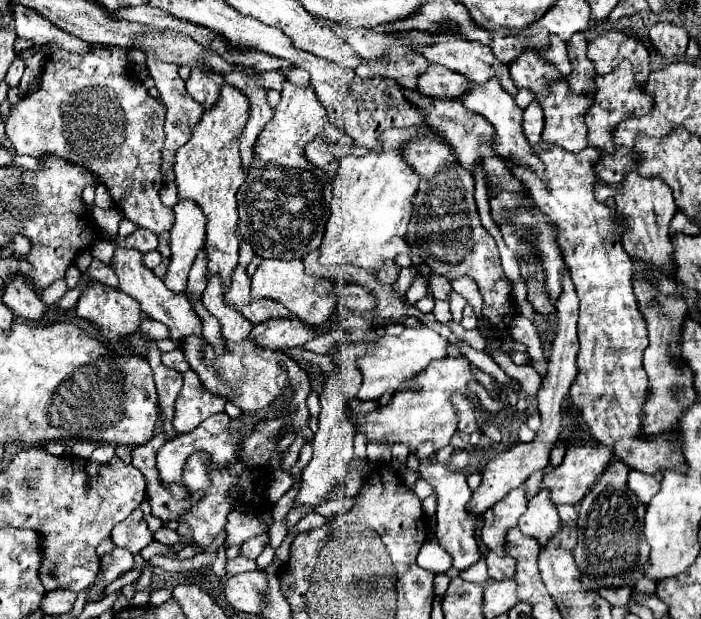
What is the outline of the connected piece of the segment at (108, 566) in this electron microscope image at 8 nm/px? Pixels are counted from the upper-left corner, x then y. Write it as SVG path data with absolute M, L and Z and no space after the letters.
M116 547L110 555L106 555L100 563L100 573L97 581L89 588L87 603L99 601L107 585L112 583L120 574L130 571L134 567L134 557L128 549Z

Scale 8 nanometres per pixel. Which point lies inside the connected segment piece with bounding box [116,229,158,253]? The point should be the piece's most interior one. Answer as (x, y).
(144, 240)

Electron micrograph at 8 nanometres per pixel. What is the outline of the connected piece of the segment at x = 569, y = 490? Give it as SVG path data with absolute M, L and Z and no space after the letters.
M574 443L574 445L568 447L562 465L544 475L540 489L550 489L550 497L552 497L554 505L558 505L558 503L574 505L592 489L594 481L608 467L612 455L614 455L614 449L612 447L602 449L600 443Z

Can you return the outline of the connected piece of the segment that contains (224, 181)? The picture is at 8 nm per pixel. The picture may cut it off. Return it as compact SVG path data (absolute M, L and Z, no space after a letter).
M222 85L218 101L210 109L204 109L202 119L192 127L190 141L178 149L176 163L174 163L174 175L176 175L176 185L178 185L178 199L194 199L202 207L204 215L208 217L208 225L206 225L206 229L208 229L206 231L206 237L208 237L206 239L208 273L220 273L224 287L228 287L230 273L238 265L238 243L240 243L240 239L238 239L238 233L236 233L236 225L238 225L236 191L246 179L244 173L242 173L242 167L240 167L238 137L240 137L248 117L250 117L250 99L244 93L240 93L240 89L236 89L232 85Z

